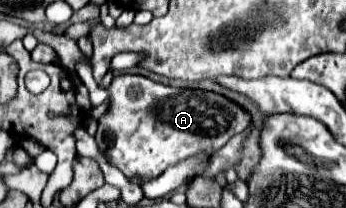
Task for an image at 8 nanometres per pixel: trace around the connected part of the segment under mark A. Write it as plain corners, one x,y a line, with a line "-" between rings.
135,74
115,76
109,96
111,106
99,118
97,146
127,178
139,178
143,184
187,156
203,150
213,154
251,122
243,106
221,94
173,88

